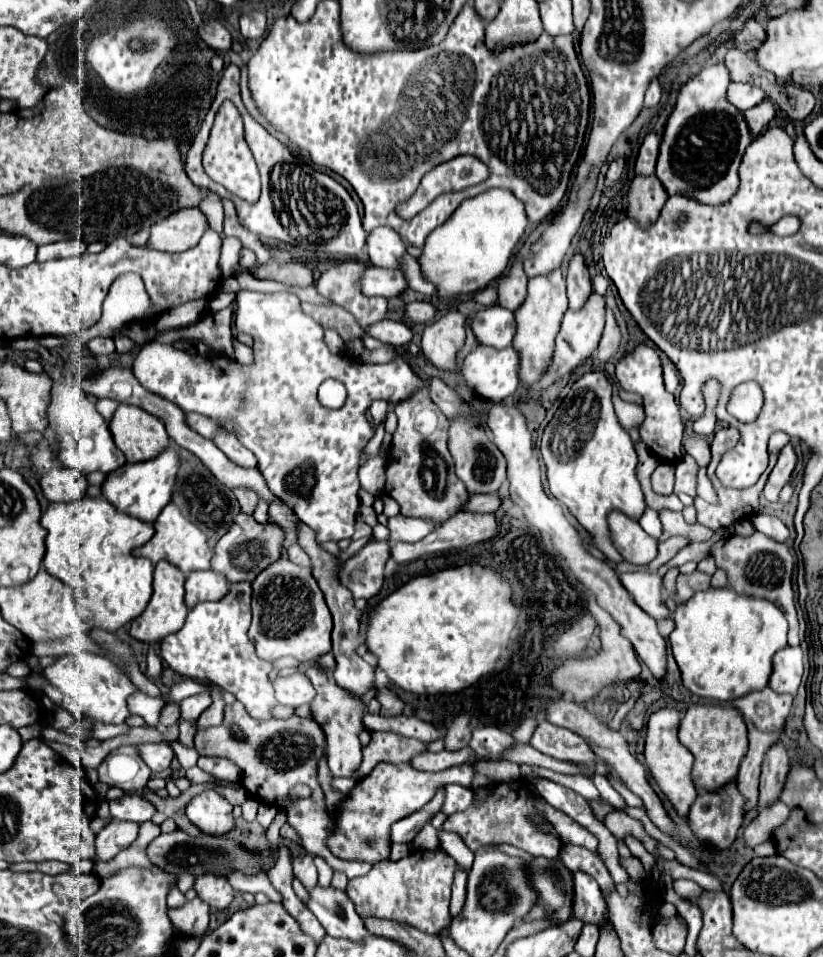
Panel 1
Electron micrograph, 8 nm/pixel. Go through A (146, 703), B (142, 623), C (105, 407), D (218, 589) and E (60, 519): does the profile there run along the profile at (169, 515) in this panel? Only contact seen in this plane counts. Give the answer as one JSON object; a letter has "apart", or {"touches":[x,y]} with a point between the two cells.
{"A":"apart","B":{"touches":[172,564]},"C":"apart","D":{"touches":[198,570]},"E":{"touches":[144,544]}}

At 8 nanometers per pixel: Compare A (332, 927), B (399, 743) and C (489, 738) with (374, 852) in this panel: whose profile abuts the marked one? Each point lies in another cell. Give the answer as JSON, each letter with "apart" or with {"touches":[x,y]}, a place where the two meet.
{"A":"apart","B":{"touches":[382,761]},"C":{"touches":[490,759]}}

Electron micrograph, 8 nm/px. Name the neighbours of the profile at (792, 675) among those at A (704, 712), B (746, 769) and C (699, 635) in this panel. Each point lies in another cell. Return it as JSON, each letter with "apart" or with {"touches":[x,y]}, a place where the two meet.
{"A":"apart","B":{"touches":[780,692]},"C":{"touches":[772,664]}}

